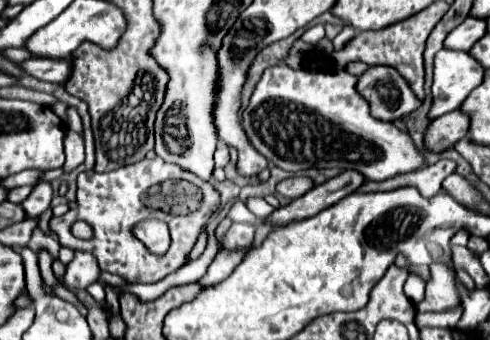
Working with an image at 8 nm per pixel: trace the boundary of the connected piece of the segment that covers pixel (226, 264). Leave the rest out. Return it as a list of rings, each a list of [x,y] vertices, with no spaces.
[[[220,251],[220,253],[214,257],[214,261],[210,263],[206,277],[202,277],[198,283],[200,283],[200,285],[216,285],[216,283],[224,281],[224,277],[230,277],[232,269],[234,269],[236,265],[240,265],[242,257],[244,257],[242,251],[232,251],[232,253],[230,253],[230,251]]]

